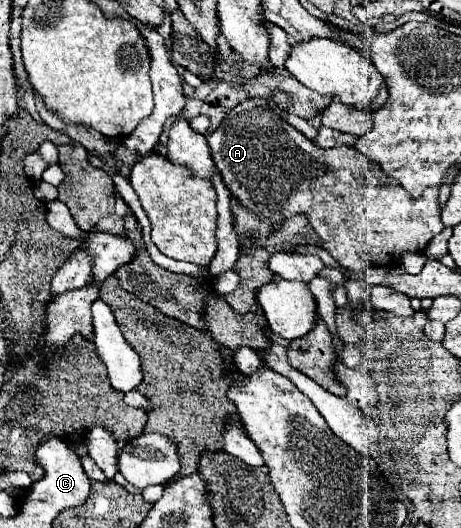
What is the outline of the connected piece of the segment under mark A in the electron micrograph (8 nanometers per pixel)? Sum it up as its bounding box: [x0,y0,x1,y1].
[208,98,444,308]

